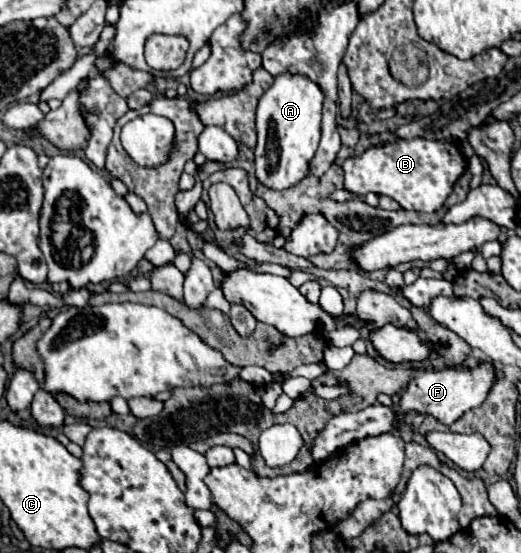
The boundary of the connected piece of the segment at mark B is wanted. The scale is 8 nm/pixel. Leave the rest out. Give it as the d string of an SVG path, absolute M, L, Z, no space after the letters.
M413 137L409 141L395 139L395 143L371 145L357 157L349 157L343 161L345 171L345 189L355 193L357 197L375 193L387 195L403 209L413 211L435 211L441 209L443 201L453 189L453 183L463 175L467 167L467 159L461 153L461 145L457 141L429 141L423 137Z

